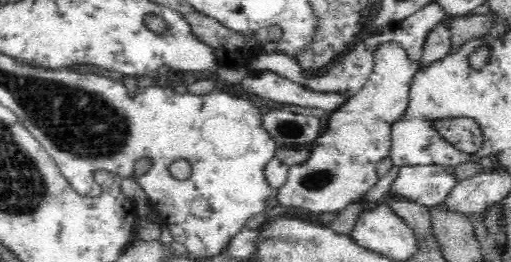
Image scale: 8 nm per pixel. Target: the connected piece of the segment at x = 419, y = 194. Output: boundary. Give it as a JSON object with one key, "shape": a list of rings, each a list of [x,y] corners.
{"shape":[[[439,164],[401,166],[396,181],[386,195],[403,196],[428,208],[439,206],[458,185],[455,169],[455,166]]]}

